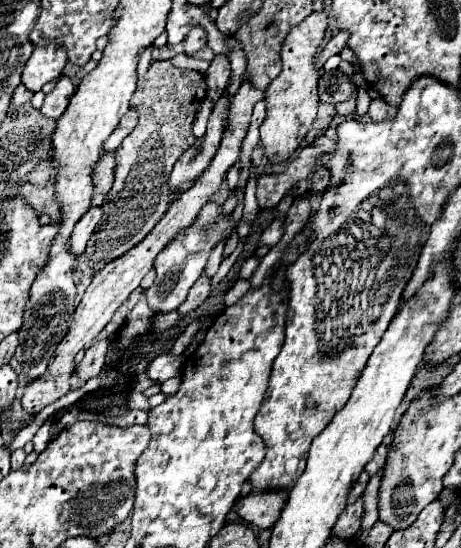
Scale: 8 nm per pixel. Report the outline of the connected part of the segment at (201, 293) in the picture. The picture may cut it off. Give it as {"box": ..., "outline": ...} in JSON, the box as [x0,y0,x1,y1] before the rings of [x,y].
{"box":[178,274,210,316],"outline":[[[202,274],[200,280],[192,286],[192,290],[190,290],[190,294],[188,294],[188,298],[186,298],[186,302],[178,308],[178,312],[180,312],[182,316],[194,312],[208,296],[210,296],[210,278],[206,278],[206,274]]]}

